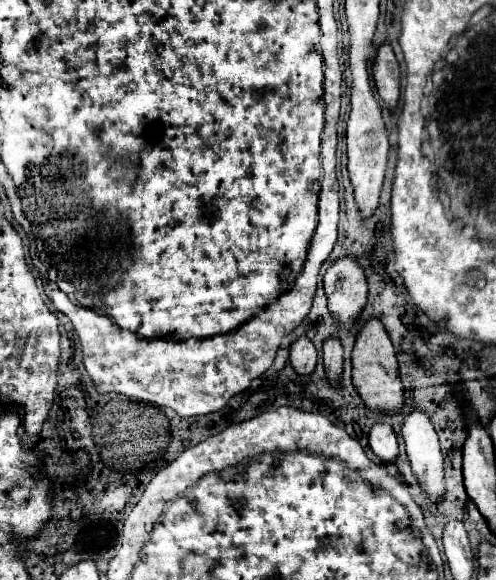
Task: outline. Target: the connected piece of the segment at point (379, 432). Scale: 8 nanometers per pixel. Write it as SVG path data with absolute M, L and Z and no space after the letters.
M382 421L374 423L368 433L368 441L370 441L374 455L378 455L384 461L394 461L394 457L398 455L396 433L394 433L392 425L388 425L388 423L382 423Z

